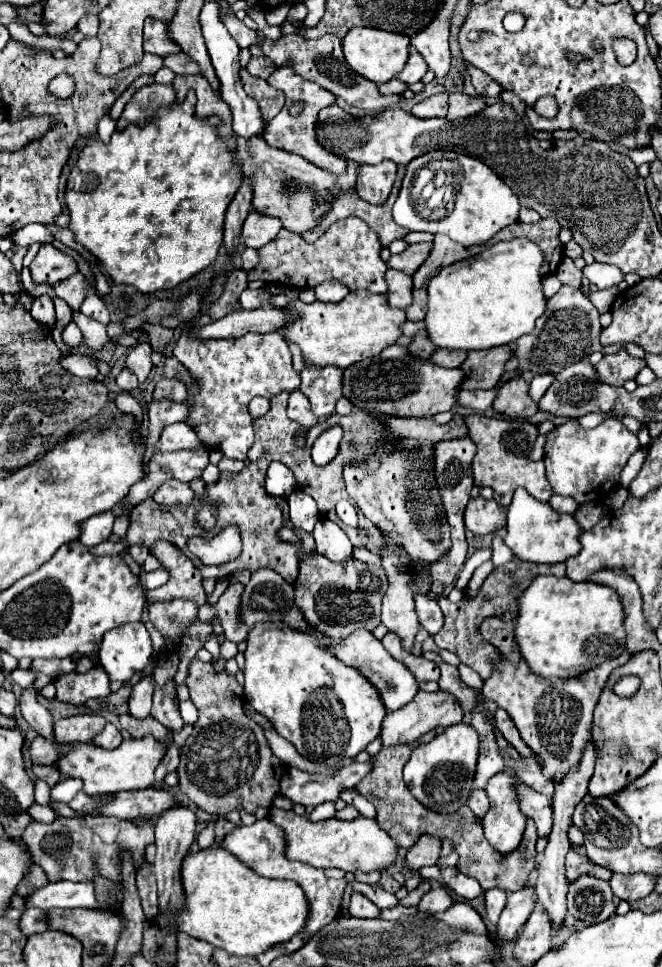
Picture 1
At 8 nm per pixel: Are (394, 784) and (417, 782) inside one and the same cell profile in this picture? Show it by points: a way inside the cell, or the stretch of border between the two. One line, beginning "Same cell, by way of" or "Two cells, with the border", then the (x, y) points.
Two cells, with the border (419, 744), (412, 751), (410, 760), (403, 768), (403, 778), (411, 794), (426, 809), (437, 814), (452, 814), (458, 811), (461, 806)

